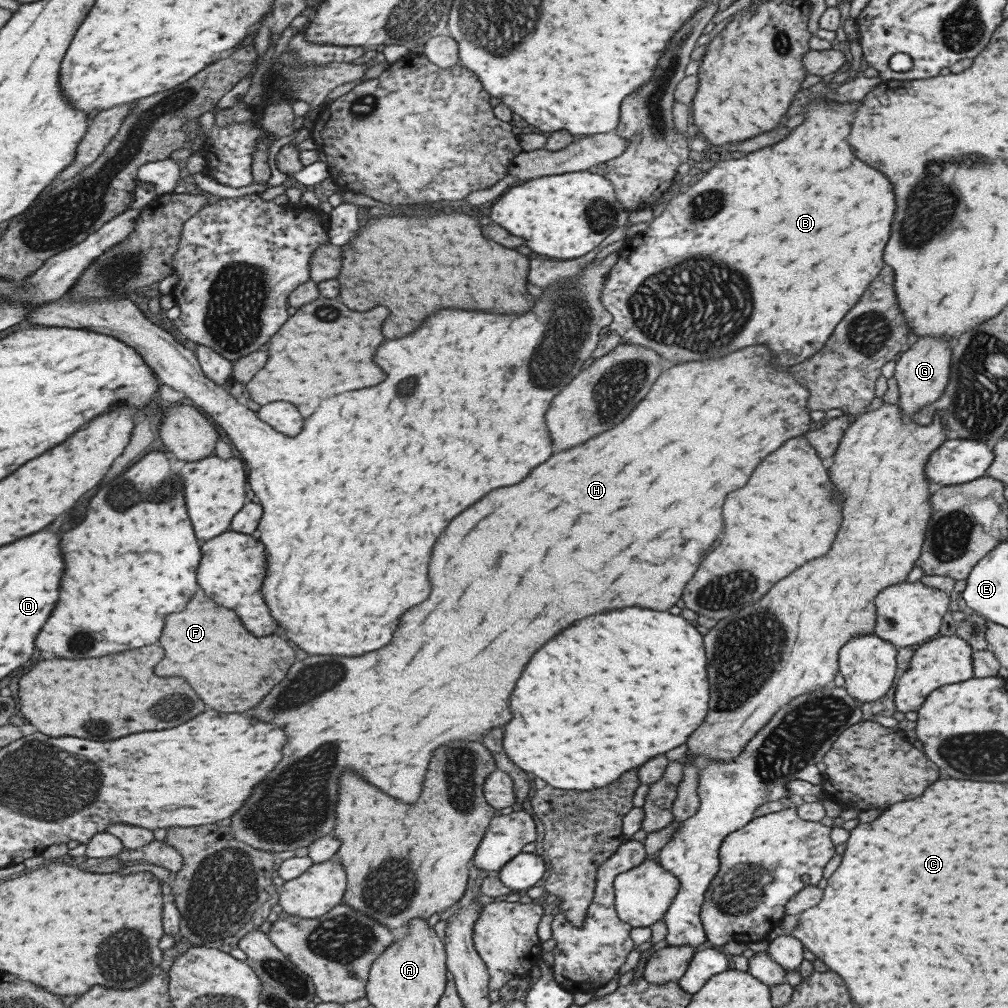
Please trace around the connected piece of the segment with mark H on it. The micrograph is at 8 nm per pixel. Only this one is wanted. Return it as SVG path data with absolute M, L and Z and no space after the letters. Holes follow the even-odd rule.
M757 344L751 348L741 348L739 352L731 352L719 358L717 362L695 360L695 362L675 364L667 368L657 377L655 384L651 384L647 396L619 424L615 424L615 428L609 428L603 434L593 436L593 440L587 440L575 448L569 448L567 452L551 454L543 464L539 464L533 470L533 474L529 472L519 484L487 492L483 500L477 500L475 504L471 504L471 508L455 516L451 524L447 524L447 530L439 536L439 540L435 540L435 546L431 552L429 598L423 604L409 608L407 614L399 618L397 630L393 632L393 638L387 646L379 648L375 654L367 652L363 656L309 656L305 660L299 660L291 666L291 672L287 672L287 680L283 680L283 684L277 684L277 688L269 692L267 700L251 712L251 716L263 722L275 724L277 728L283 728L283 732L287 732L287 748L283 748L283 764L279 764L279 768L275 768L275 772L271 772L271 776L267 776L267 780L261 782L261 786L257 786L255 794L247 800L243 810L239 810L237 816L233 818L233 824L230 827L233 829L235 838L259 850L275 853L295 850L299 846L307 847L320 836L332 835L339 768L351 768L381 792L405 804L413 804L419 796L423 774L433 748L451 740L479 740L489 728L501 726L511 718L507 696L511 694L513 690L511 686L519 678L521 668L527 664L531 654L541 646L541 640L547 642L559 630L567 628L575 620L585 618L589 614L601 614L605 610L615 610L625 606L643 606L649 610L667 610L669 606L673 606L679 600L685 582L697 570L701 562L699 558L703 558L709 552L709 546L719 538L723 530L721 504L725 494L733 492L735 488L741 488L747 482L753 468L759 464L759 460L771 454L775 448L779 448L783 440L802 436L813 427L806 407L808 390L797 384L795 380L791 380L791 376L783 368L771 366L773 356L769 354L771 352L767 352L767 348ZM487 520L491 522L487 530L495 530L495 532L485 532Z

